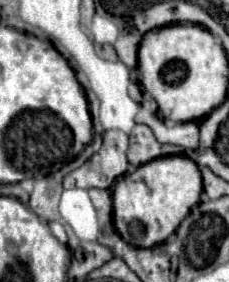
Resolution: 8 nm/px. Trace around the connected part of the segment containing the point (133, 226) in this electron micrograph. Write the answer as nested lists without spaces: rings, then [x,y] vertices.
[[[167,156],[167,158],[157,158],[145,166],[141,166],[133,176],[123,176],[117,180],[113,186],[113,222],[121,238],[137,248],[153,248],[161,242],[165,242],[177,226],[187,218],[191,212],[191,206],[199,204],[199,196],[203,192],[203,182],[201,182],[201,172],[199,166],[187,158],[187,156]]]

